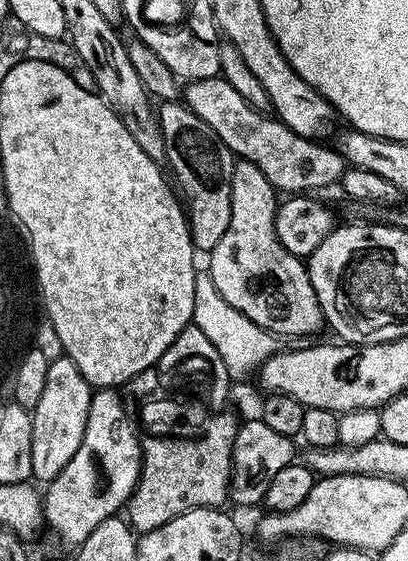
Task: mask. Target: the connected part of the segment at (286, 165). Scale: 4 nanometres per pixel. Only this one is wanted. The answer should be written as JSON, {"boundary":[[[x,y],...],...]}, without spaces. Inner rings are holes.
{"boundary":[[[221,76],[190,80],[182,87],[181,98],[188,110],[205,120],[205,124],[221,136],[236,159],[257,164],[276,191],[287,196],[319,192],[315,190],[323,190],[334,182],[336,185],[342,179],[345,163],[338,150],[322,141],[297,136],[297,132],[270,113],[253,109],[249,100],[244,100],[241,92],[229,85],[229,80]]]}

